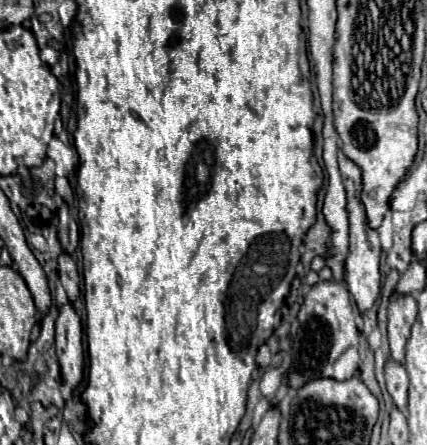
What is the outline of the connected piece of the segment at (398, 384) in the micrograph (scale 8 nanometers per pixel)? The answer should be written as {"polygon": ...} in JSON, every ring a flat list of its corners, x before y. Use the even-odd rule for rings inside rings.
{"polygon":[[387,361,385,365,385,379,387,379,387,391,395,403,395,407,403,413,407,413,407,397,409,397,409,377,403,365,395,361]]}

